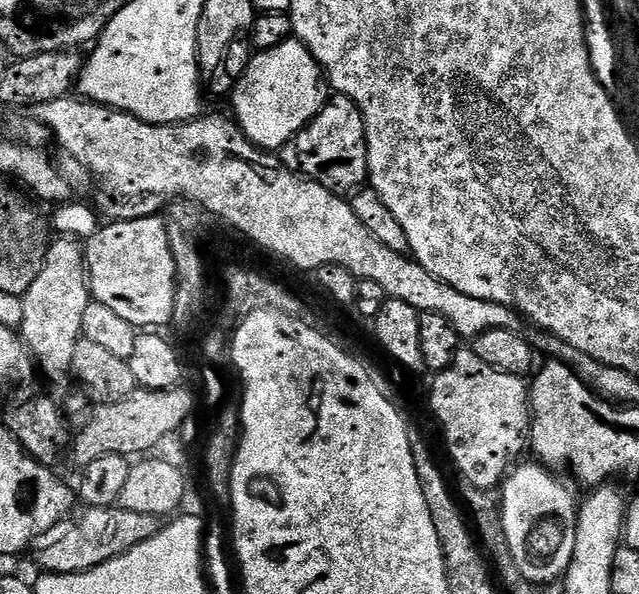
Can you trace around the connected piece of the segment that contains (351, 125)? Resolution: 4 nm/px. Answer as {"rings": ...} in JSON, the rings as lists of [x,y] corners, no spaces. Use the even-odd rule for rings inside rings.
{"rings":[[[337,94],[331,95],[325,106],[280,149],[284,167],[298,176],[314,180],[330,192],[350,194],[367,183],[368,146],[364,118],[354,100]]]}

